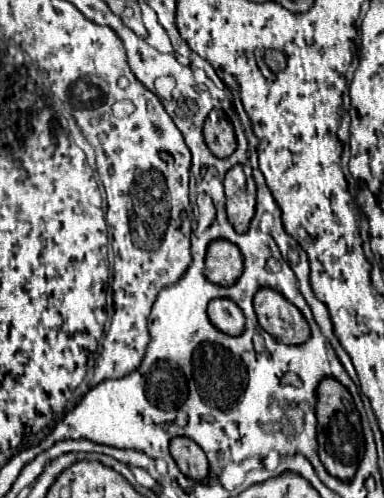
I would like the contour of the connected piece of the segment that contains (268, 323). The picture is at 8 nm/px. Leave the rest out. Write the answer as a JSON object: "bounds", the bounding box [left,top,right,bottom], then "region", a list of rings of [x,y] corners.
{"bounds":[253,287,309,345],"region":[[[261,287],[253,297],[253,307],[259,325],[277,341],[297,345],[309,339],[309,325],[305,317],[279,291],[271,287]]]}

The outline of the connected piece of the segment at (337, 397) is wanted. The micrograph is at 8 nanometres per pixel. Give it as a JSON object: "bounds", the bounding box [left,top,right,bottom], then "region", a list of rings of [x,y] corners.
{"bounds":[317,377,365,481],"region":[[[325,377],[317,387],[317,439],[319,439],[319,457],[325,469],[343,481],[349,481],[363,457],[365,451],[365,439],[361,429],[359,413],[355,413],[355,405],[351,399],[351,393],[345,385],[341,385],[333,377]]]}

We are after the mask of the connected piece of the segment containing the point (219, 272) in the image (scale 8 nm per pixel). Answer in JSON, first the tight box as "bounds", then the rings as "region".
{"bounds":[205,239,243,285],"region":[[[215,239],[205,255],[205,275],[217,285],[233,285],[243,273],[243,255],[235,243]]]}

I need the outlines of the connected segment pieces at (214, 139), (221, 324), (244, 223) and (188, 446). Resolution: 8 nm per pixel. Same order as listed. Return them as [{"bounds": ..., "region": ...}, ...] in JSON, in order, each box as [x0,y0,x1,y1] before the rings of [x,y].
[{"bounds":[203,109,237,157],"region":[[[213,109],[205,119],[203,137],[205,137],[205,143],[211,149],[211,153],[217,157],[227,157],[237,147],[233,125],[221,111],[216,109]]]},{"bounds":[207,297,245,335],"region":[[[227,297],[213,299],[209,303],[207,313],[209,313],[211,323],[227,335],[239,335],[243,331],[243,325],[245,325],[243,311],[231,299],[227,299]]]},{"bounds":[225,167,255,233],"region":[[[231,167],[225,175],[227,215],[237,233],[249,229],[249,221],[255,215],[255,181],[243,173],[243,167]]]},{"bounds":[169,437,209,481],"region":[[[173,437],[169,443],[171,455],[177,467],[195,481],[205,481],[209,477],[209,463],[203,449],[189,437]]]}]

